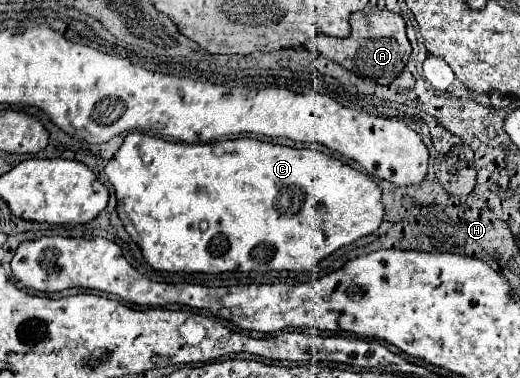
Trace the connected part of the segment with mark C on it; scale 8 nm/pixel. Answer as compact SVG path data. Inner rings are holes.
M129 133L105 167L105 175L115 187L117 213L131 235L131 239L141 247L145 261L157 271L185 271L185 273L225 273L225 271L310 271L321 259L329 257L343 245L357 241L359 237L371 235L383 221L383 203L379 185L365 173L333 159L315 149L295 149L269 141L259 141L251 137L243 139L223 139L213 143L175 143L145 133Z

